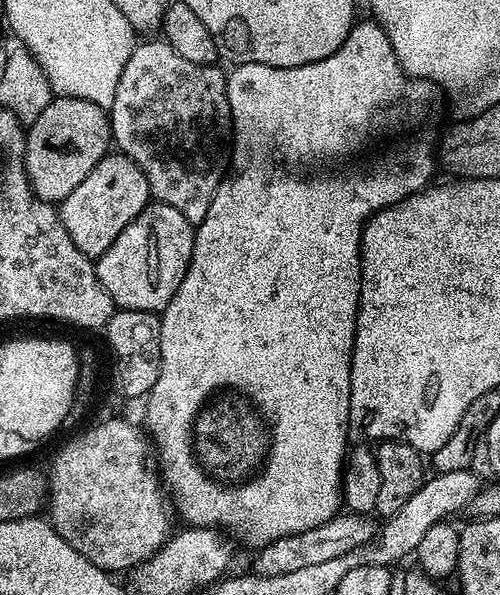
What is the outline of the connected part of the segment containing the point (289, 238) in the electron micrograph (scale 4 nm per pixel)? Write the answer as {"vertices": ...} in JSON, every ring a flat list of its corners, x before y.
{"vertices":[[361,19,353,23,346,42,330,58,322,58,322,62,310,62,306,66,294,66,293,68,275,68,274,66,262,66,261,64,237,64,227,73,228,101,232,111,232,138,230,141,230,163,224,174,224,179,216,188,214,198,210,202,210,210,206,210,206,218,202,218,200,224,195,225,196,237,194,238,194,250,190,258,190,266,170,302,164,307,160,316,160,373,158,382,148,392,144,408,144,420,148,423,147,435,151,443,158,449,158,471,170,493,171,503,175,511,188,526,197,528,214,528,223,530,225,533,237,536,244,544,249,544,252,550,259,550,272,540,277,540,290,534,298,534,302,530,310,530,314,526,322,526,331,516,337,515,342,508,342,461,346,456,346,449,350,444,348,434,348,415,350,414,350,374,352,373,352,351,354,350,354,338,356,337,356,315,360,305,360,240,364,236,364,226,373,212,380,212,384,208,396,204,399,200,405,200,413,196,415,192,421,192,423,188,433,183,432,171,438,168,438,160,434,155,432,144,432,115,436,112,437,89,429,80,420,80,416,76,410,76,402,70,394,50,390,46,390,38,386,38,384,28,377,24,375,19]]}

